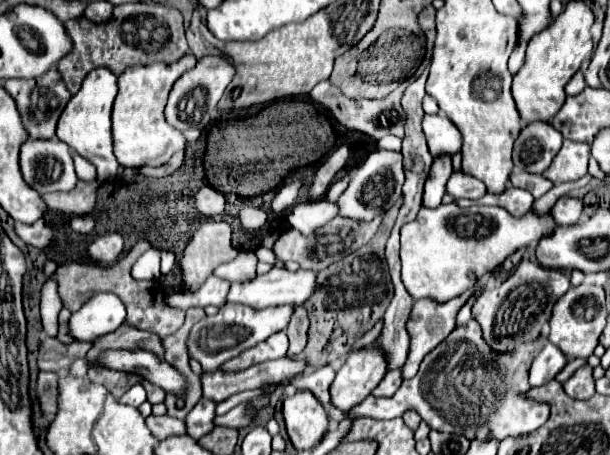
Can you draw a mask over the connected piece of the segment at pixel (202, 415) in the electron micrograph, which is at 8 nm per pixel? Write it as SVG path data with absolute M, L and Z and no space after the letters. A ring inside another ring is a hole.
M201 397L199 403L193 407L193 411L185 417L185 423L187 423L187 429L189 429L189 435L193 439L201 439L203 435L211 433L215 429L215 403Z

